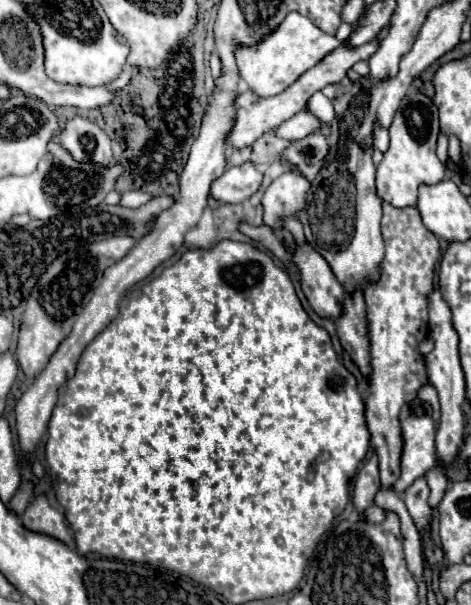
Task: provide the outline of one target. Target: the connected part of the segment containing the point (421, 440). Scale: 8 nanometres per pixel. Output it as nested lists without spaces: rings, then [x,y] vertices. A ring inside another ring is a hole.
[[[414,399],[402,407],[400,413],[404,451],[402,451],[402,475],[394,485],[396,493],[404,493],[418,477],[426,475],[436,465],[436,423],[432,409],[422,399]]]

